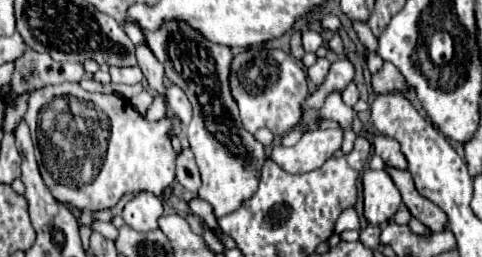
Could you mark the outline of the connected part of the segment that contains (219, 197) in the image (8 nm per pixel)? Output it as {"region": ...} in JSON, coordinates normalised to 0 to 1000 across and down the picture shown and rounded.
{"region":[[[344,86],[324,125],[295,125],[320,218],[336,241],[344,304],[373,335],[398,405],[402,444],[386,498],[386,529],[419,677],[411,770],[440,794],[448,848],[469,840],[527,763],[539,716],[544,638],[552,630],[548,568],[519,514],[510,514],[498,475],[494,412],[477,374],[477,187],[432,163],[415,125],[382,86]]]}

